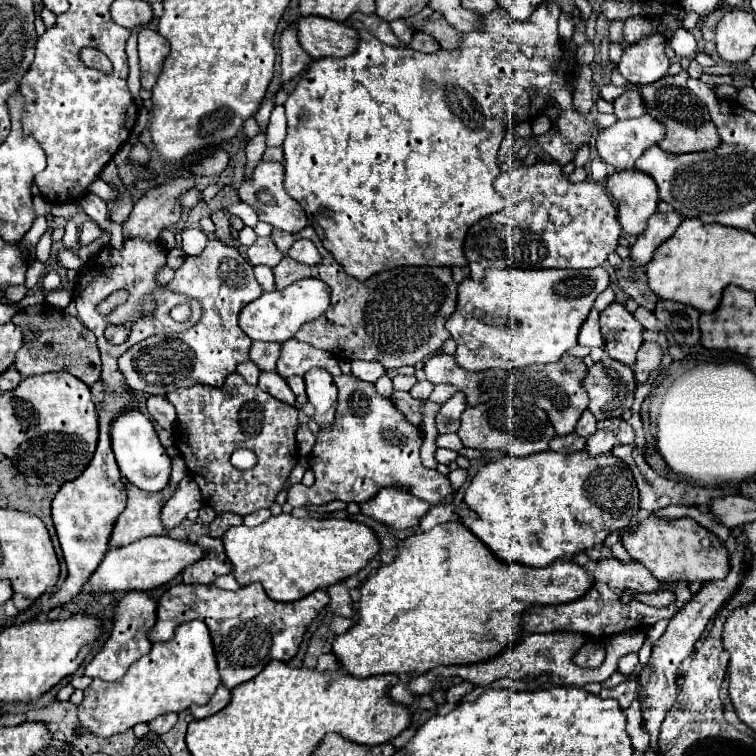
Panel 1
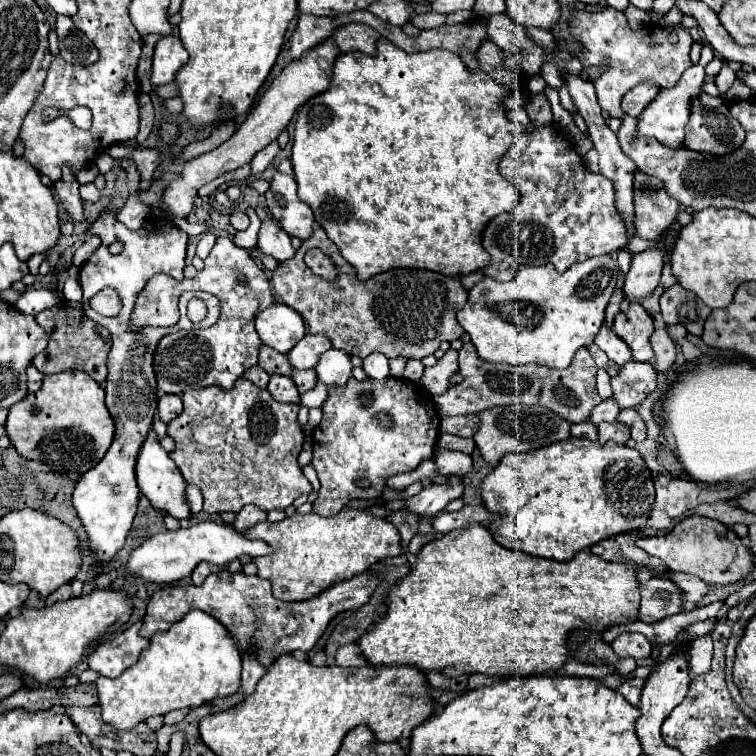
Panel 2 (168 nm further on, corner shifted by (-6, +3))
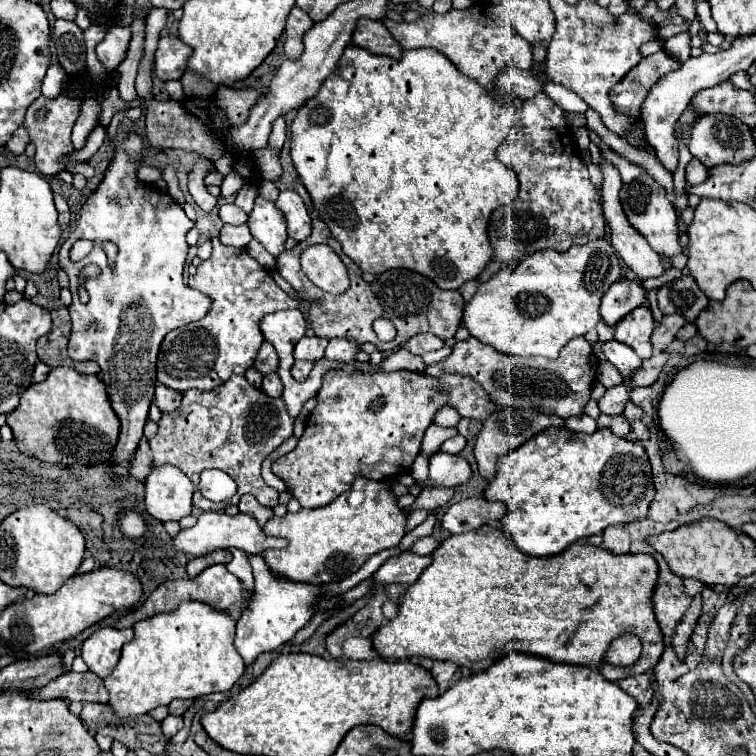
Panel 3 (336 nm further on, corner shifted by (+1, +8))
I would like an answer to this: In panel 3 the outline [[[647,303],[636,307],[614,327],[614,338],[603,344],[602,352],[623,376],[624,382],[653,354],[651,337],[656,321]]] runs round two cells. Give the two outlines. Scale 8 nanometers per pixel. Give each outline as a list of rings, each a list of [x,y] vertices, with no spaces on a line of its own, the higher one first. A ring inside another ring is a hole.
[[[647,303],[636,307],[614,327],[614,339],[627,345],[642,360],[653,354],[651,337],[656,321]]]
[[[616,339],[603,344],[602,352],[623,376],[624,382],[630,382],[631,377],[642,367],[643,360],[631,347],[619,343]]]

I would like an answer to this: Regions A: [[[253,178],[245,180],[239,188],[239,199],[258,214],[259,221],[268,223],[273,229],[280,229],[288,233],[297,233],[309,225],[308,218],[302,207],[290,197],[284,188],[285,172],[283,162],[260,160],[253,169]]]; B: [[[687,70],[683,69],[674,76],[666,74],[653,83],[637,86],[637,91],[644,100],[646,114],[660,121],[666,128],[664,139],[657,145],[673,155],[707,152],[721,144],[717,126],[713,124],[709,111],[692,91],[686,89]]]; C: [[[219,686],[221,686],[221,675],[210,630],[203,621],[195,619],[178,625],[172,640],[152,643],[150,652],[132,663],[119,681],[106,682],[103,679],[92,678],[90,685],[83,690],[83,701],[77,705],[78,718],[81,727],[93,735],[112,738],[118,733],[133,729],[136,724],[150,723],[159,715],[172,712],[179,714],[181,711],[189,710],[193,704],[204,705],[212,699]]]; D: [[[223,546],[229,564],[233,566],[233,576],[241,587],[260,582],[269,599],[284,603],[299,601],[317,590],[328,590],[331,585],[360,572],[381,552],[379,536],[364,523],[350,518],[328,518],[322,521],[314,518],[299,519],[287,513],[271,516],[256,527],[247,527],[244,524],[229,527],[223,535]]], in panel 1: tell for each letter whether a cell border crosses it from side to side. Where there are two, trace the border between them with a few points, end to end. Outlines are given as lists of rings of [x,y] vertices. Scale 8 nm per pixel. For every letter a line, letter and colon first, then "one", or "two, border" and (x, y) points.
A: one
B: one
C: one
D: one

